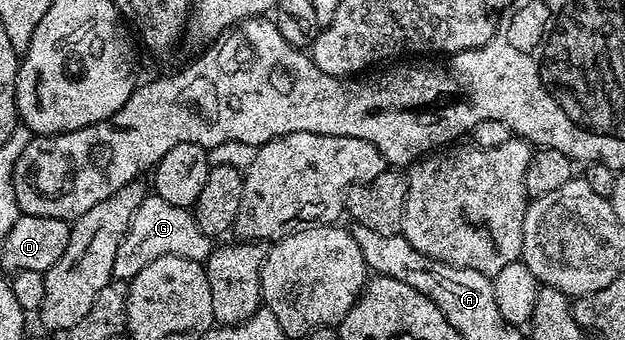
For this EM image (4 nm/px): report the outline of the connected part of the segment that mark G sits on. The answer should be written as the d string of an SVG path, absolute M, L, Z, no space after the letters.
M154 194L144 195L141 206L133 214L129 222L129 230L125 238L117 246L117 262L113 262L113 277L119 282L129 282L149 262L162 256L180 256L190 260L206 261L213 251L212 237L207 236L197 226L194 211L181 206L169 206L159 196Z

